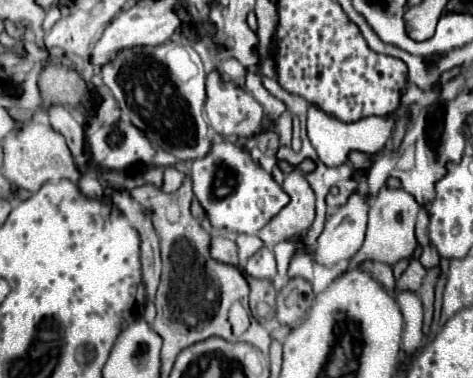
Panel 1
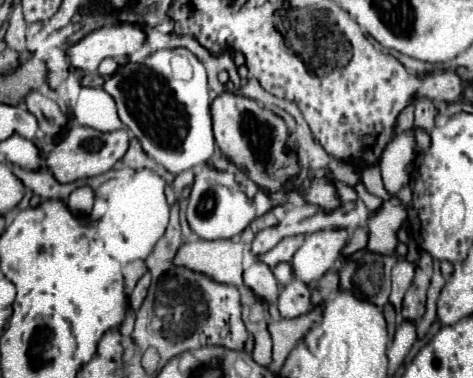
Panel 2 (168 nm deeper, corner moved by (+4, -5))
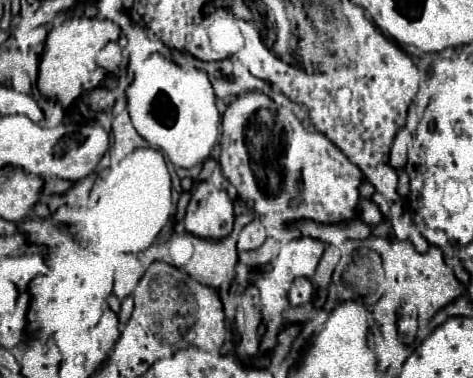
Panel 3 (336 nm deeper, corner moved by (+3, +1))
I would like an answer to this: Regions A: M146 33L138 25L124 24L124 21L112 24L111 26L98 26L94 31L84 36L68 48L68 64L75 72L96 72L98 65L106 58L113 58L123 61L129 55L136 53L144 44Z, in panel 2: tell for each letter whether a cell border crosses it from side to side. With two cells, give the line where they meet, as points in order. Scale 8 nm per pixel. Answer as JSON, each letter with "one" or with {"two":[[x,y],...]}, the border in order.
{"A":"one"}

